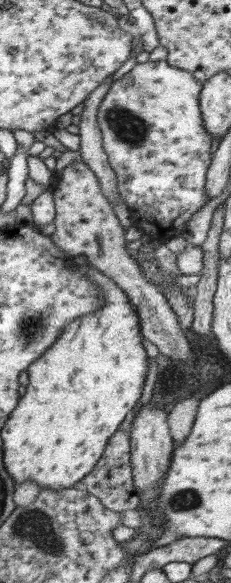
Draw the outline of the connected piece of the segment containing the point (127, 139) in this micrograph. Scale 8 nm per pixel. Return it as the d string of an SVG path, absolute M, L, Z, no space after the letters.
M148 60L144 63L136 63L120 79L113 81L97 107L96 121L101 131L101 144L107 155L110 167L115 174L119 196L126 204L128 211L132 213L130 220L134 226L140 228L149 237L150 241L156 240L160 244L166 243L172 237L182 237L182 233L185 232L187 222L191 219L191 216L210 201L206 198L206 170L211 158L210 145L212 143L210 141L212 140L212 135L205 130L203 119L200 115L198 100L201 85L202 83L196 81L189 71L170 67L164 60Z

